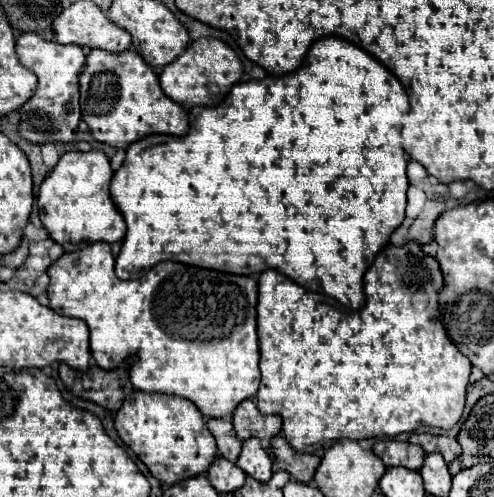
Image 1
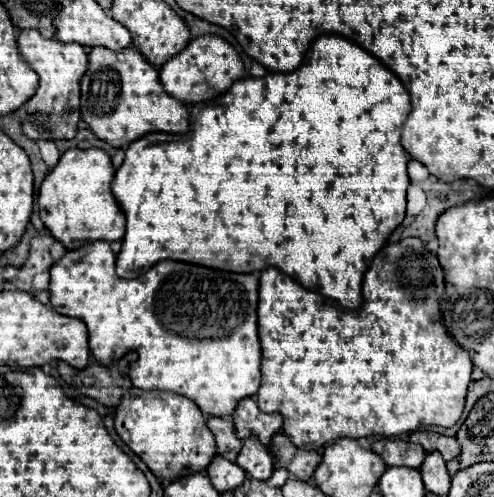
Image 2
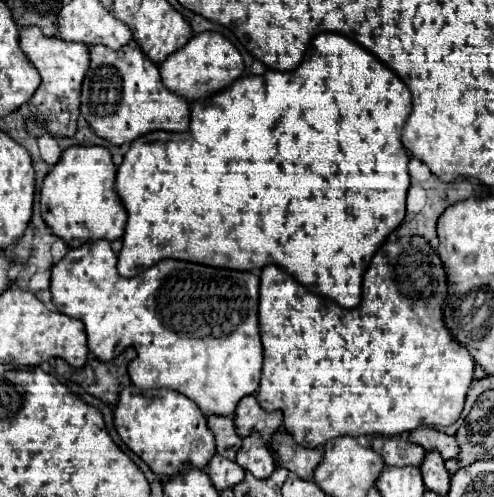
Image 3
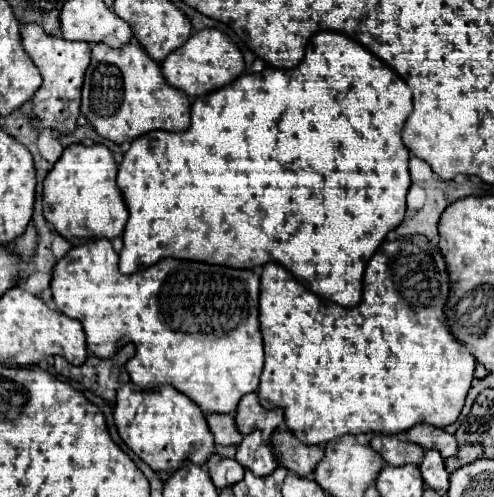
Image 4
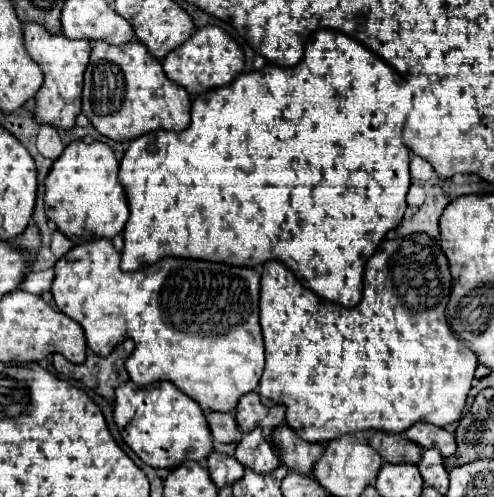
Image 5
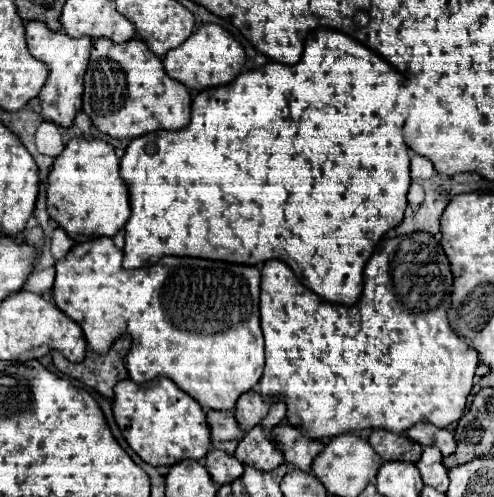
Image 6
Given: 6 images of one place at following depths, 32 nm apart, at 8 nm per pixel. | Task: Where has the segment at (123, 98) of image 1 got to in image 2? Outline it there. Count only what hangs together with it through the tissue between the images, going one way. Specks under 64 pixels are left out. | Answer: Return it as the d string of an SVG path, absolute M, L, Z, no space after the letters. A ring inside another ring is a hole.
M128 46L120 52L108 48L92 48L88 54L88 70L82 80L82 120L90 126L98 140L122 148L130 142L150 134L168 132L184 134L190 128L188 108L164 92L158 70L144 60L144 56Z

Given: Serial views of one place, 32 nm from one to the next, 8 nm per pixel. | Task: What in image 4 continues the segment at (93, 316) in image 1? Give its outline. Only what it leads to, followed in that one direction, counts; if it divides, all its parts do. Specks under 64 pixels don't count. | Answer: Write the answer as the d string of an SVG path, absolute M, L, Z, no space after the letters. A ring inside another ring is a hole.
M100 238L100 240L90 240L86 244L80 244L76 248L70 248L68 254L56 262L54 272L52 272L52 298L58 306L60 312L64 312L66 316L80 320L84 324L84 332L86 332L86 340L88 340L88 350L94 356L100 358L112 358L122 346L126 346L128 342L132 342L136 346L136 356L132 360L128 360L128 374L132 378L132 382L142 388L148 390L152 386L174 386L178 388L178 392L186 394L188 398L192 398L204 414L232 414L240 402L240 398L244 394L256 392L258 390L258 380L262 374L264 366L264 348L262 334L260 334L260 326L258 326L258 290L260 290L260 276L252 270L236 270L236 268L226 268L226 266L210 266L210 264L200 264L200 262L188 262L188 260L176 260L176 258L164 258L158 264L132 274L132 276L122 276L118 272L118 254L114 252L110 240Z

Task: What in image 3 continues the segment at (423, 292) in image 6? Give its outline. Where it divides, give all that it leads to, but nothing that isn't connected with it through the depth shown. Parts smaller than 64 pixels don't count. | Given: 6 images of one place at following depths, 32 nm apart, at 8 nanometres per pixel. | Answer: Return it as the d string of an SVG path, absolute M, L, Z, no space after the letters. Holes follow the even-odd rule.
M408 236L400 238L396 242L386 242L376 256L372 258L364 282L362 282L362 304L354 310L340 308L334 300L328 300L320 294L310 292L304 288L300 282L292 280L288 272L276 266L266 266L260 274L260 308L258 308L258 318L260 318L260 338L262 338L263 366L262 380L260 380L260 390L256 394L258 404L266 412L280 410L284 414L284 430L300 442L300 446L306 448L320 448L328 440L338 438L338 436L366 436L366 434L380 434L380 436L396 436L402 432L416 430L418 426L450 426L454 424L464 408L464 398L468 392L468 386L472 382L472 370L474 370L474 360L468 354L464 346L460 346L448 332L442 320L442 302L446 298L446 274L444 266L440 262L440 256L436 254L434 248L422 238L422 236Z

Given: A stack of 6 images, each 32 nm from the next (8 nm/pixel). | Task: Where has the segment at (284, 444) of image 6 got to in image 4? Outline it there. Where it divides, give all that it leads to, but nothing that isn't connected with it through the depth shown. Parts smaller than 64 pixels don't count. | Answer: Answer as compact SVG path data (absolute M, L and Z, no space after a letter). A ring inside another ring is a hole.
M276 430L270 438L270 444L278 456L278 464L304 478L312 476L316 464L324 456L318 446L302 444L290 430Z

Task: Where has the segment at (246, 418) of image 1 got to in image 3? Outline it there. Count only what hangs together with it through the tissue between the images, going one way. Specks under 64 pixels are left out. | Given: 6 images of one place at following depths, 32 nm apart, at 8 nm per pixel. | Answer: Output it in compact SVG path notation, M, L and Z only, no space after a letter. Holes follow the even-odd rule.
M246 396L238 402L238 408L234 412L234 424L240 438L250 436L252 432L260 432L262 440L268 442L270 436L282 428L282 414L276 412L264 412L254 396Z

